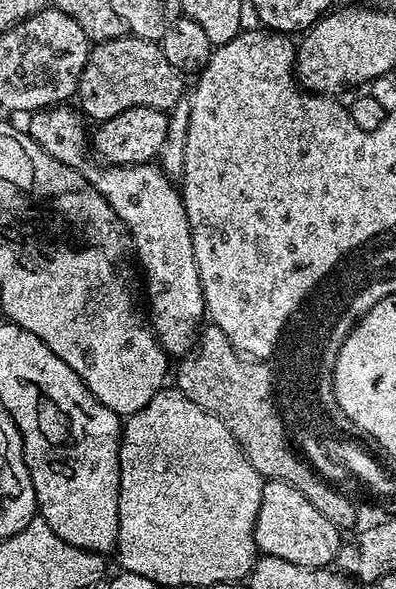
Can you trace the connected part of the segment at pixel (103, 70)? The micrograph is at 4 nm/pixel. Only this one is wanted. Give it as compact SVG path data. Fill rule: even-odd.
M123 34L111 40L97 41L91 47L76 93L77 107L83 117L94 122L124 114L136 106L173 110L184 98L183 73L164 58L161 43Z

